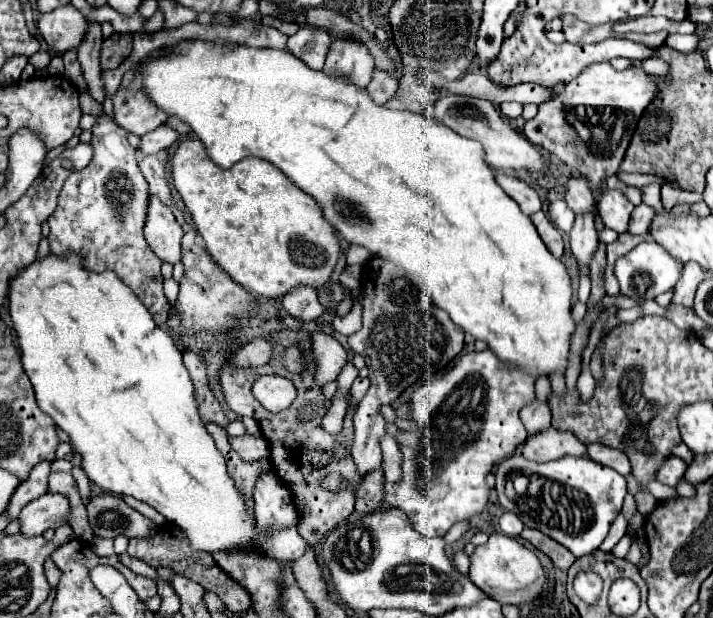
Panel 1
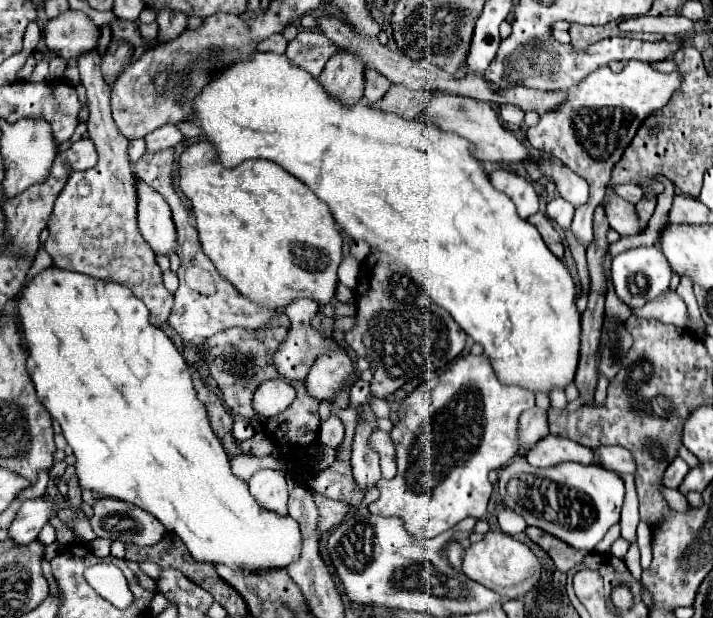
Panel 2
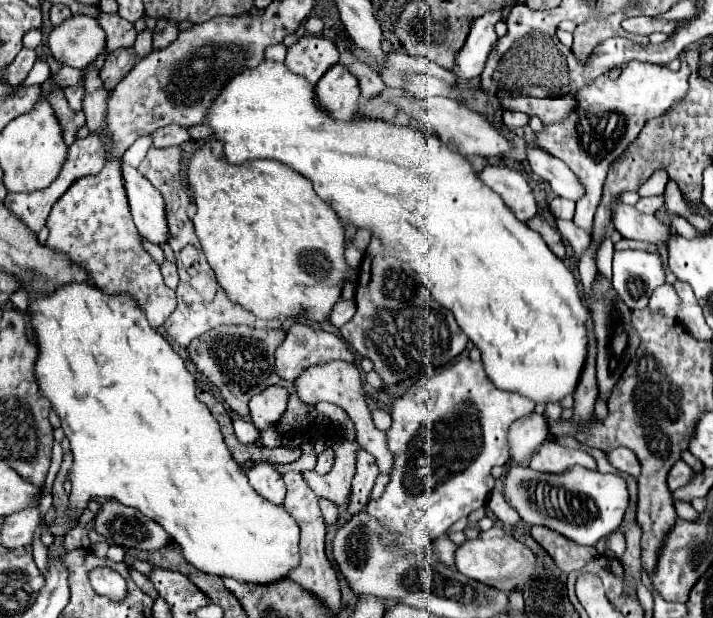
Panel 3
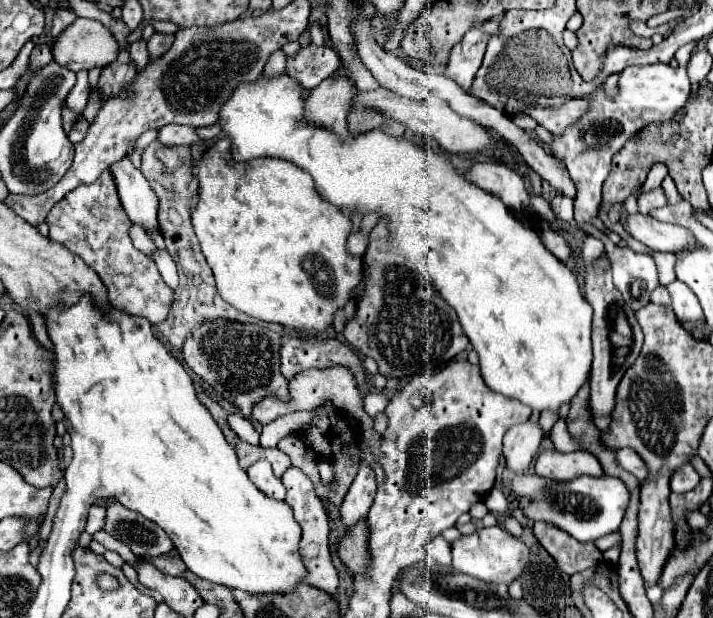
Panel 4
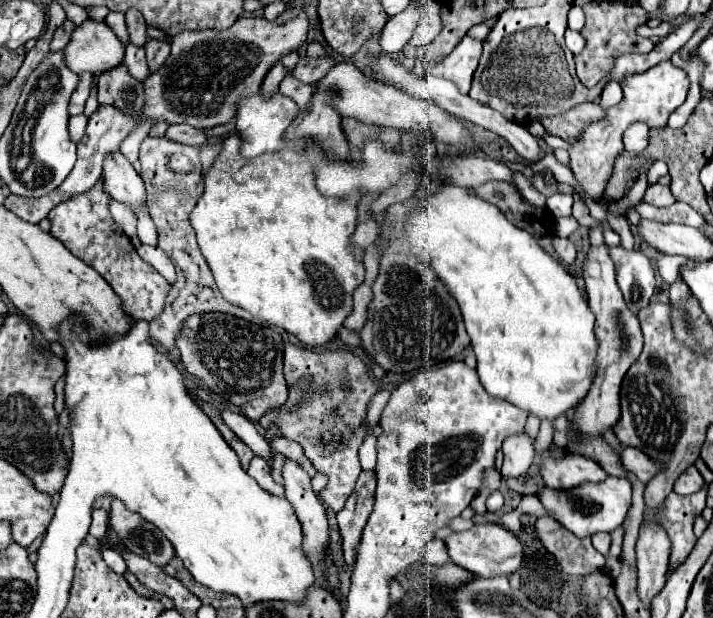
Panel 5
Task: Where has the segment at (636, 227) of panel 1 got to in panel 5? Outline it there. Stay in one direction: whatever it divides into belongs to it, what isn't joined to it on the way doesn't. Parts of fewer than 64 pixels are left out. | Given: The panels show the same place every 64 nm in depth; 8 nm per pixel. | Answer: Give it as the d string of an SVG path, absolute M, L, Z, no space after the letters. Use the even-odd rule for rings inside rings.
M652 184L652 186L648 186L648 190L644 194L644 202L652 204L652 206L670 206L670 204L674 204L674 198L672 198L668 186Z

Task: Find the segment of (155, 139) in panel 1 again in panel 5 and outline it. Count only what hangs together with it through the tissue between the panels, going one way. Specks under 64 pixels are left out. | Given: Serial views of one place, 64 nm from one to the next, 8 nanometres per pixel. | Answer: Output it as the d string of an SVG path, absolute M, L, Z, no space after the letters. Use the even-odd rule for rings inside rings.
M172 124L172 126L168 128L166 136L168 136L170 140L182 142L182 144L190 144L190 146L202 146L202 144L206 142L204 130L198 130L198 128L186 126L186 124Z

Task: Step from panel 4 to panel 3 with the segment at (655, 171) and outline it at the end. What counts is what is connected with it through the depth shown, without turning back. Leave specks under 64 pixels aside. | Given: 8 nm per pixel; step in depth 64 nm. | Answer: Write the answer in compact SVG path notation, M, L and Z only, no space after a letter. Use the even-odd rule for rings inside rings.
M656 170L638 190L640 196L652 196L652 194L662 194L664 186L668 182L668 174L664 170Z

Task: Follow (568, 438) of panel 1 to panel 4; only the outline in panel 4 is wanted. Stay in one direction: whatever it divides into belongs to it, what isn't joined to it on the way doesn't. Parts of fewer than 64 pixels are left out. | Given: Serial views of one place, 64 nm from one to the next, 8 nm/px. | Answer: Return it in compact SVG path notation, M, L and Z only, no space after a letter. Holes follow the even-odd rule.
M544 450L534 464L536 474L548 478L548 480L556 480L556 482L568 482L574 480L578 476L604 476L604 470L600 466L600 462L588 454L588 452L558 452L558 450Z

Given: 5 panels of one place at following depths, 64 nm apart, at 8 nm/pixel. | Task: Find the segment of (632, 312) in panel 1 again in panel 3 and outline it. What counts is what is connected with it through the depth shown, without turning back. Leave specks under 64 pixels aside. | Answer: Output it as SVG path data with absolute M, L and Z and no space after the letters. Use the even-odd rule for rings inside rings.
M664 284L662 288L656 288L654 294L652 294L652 298L650 298L648 308L652 312L662 312L664 316L676 318L676 312L678 312L678 296L676 296L674 288L670 284Z

